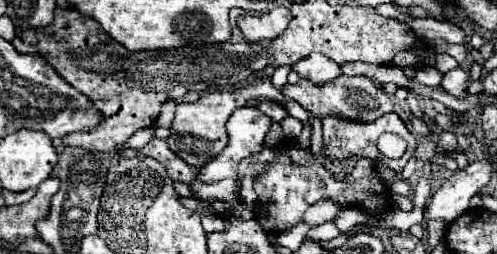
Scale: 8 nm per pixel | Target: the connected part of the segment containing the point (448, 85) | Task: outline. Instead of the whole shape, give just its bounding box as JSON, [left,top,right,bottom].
[442,67,470,99]

